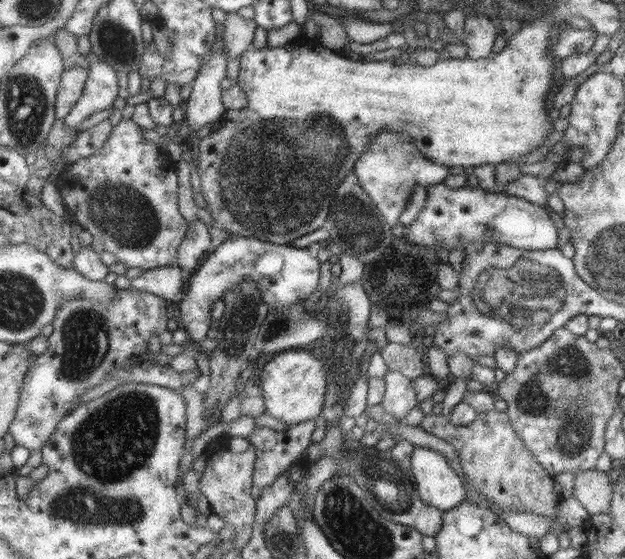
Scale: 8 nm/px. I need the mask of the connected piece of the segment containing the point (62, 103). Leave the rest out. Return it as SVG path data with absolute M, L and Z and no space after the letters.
M74 66L65 70L62 85L59 88L57 103L57 118L65 119L72 111L77 102L82 98L85 86L88 83L90 67Z

